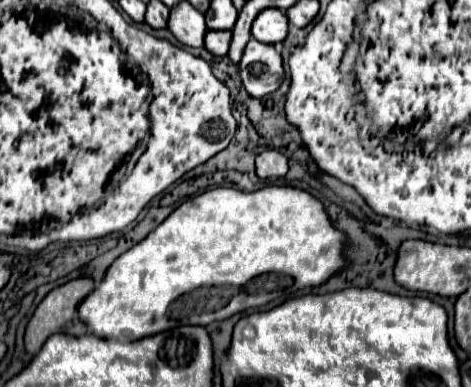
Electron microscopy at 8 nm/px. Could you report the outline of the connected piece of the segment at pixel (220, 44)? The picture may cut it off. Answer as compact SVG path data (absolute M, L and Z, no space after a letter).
M208 30L204 38L204 48L214 56L226 56L230 44L230 30Z

